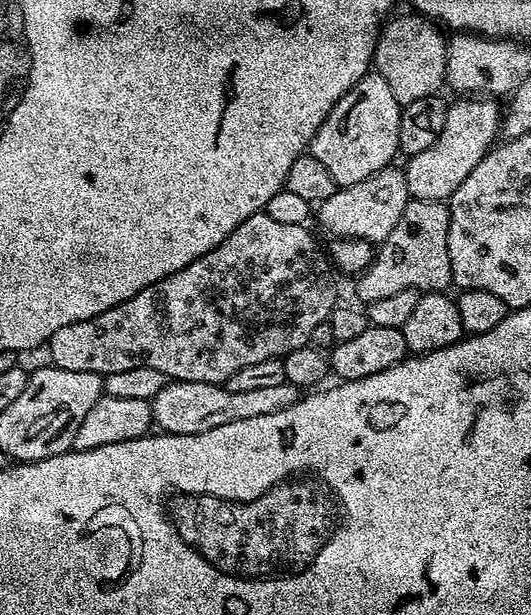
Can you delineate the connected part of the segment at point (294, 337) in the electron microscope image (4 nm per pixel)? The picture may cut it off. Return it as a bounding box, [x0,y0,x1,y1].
[48,211,340,385]

